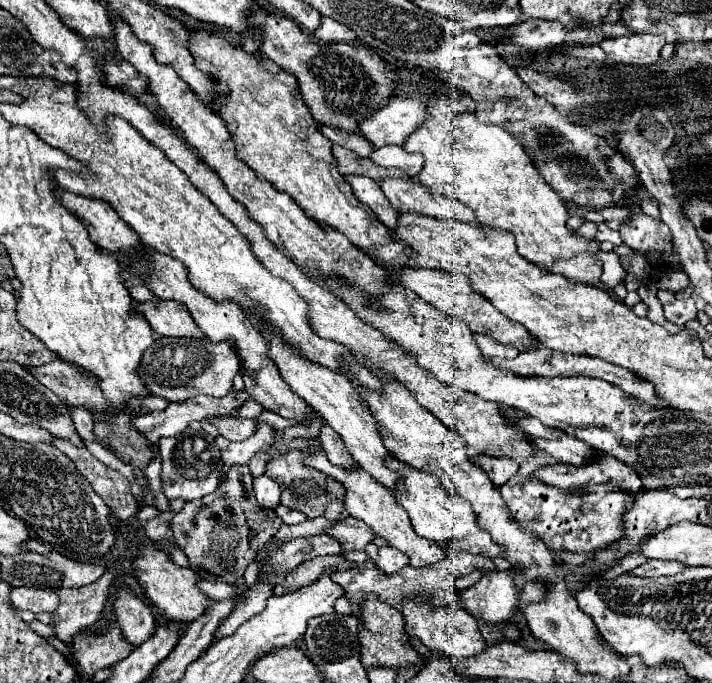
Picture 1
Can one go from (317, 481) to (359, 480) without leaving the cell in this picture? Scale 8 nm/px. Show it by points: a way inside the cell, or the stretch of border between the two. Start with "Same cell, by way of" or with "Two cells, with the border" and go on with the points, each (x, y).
Two cells, with the border (307, 456), (304, 460), (306, 466), (324, 471), (329, 477), (335, 478), (341, 485), (345, 486), (345, 508)

